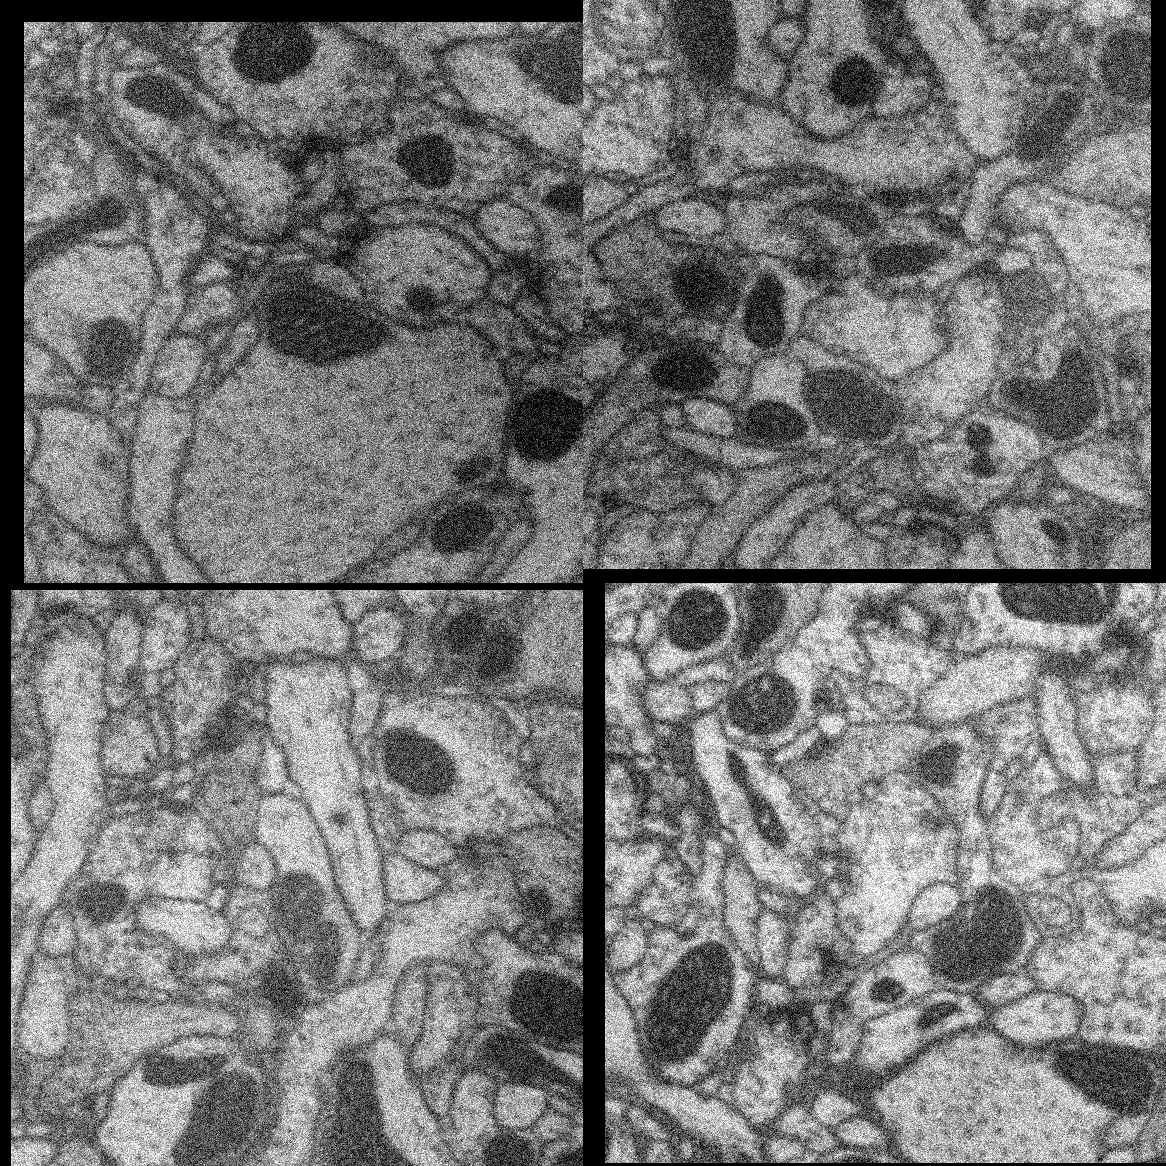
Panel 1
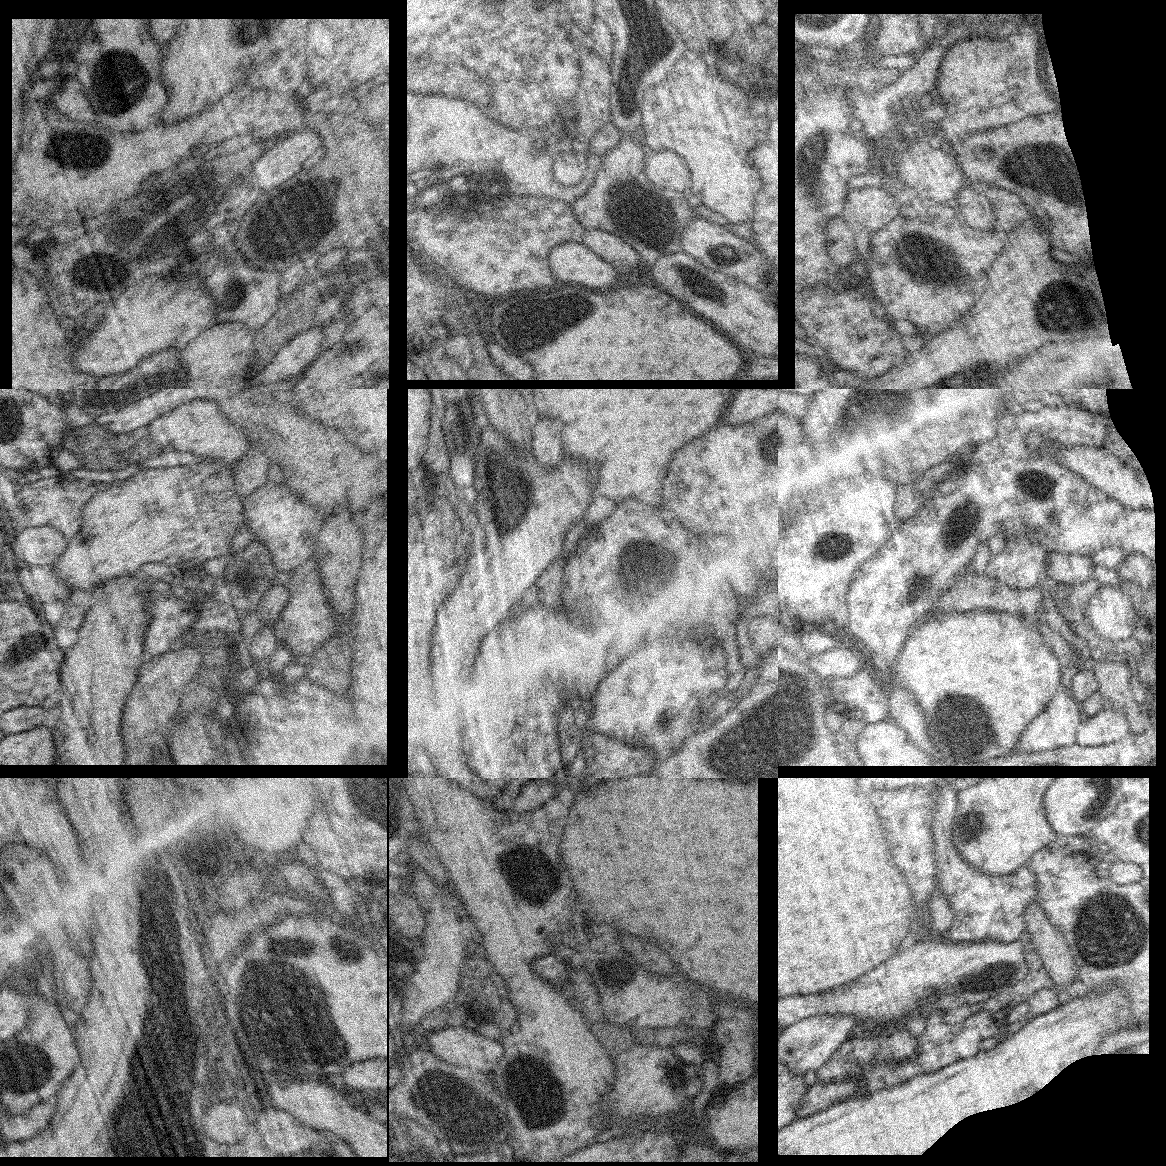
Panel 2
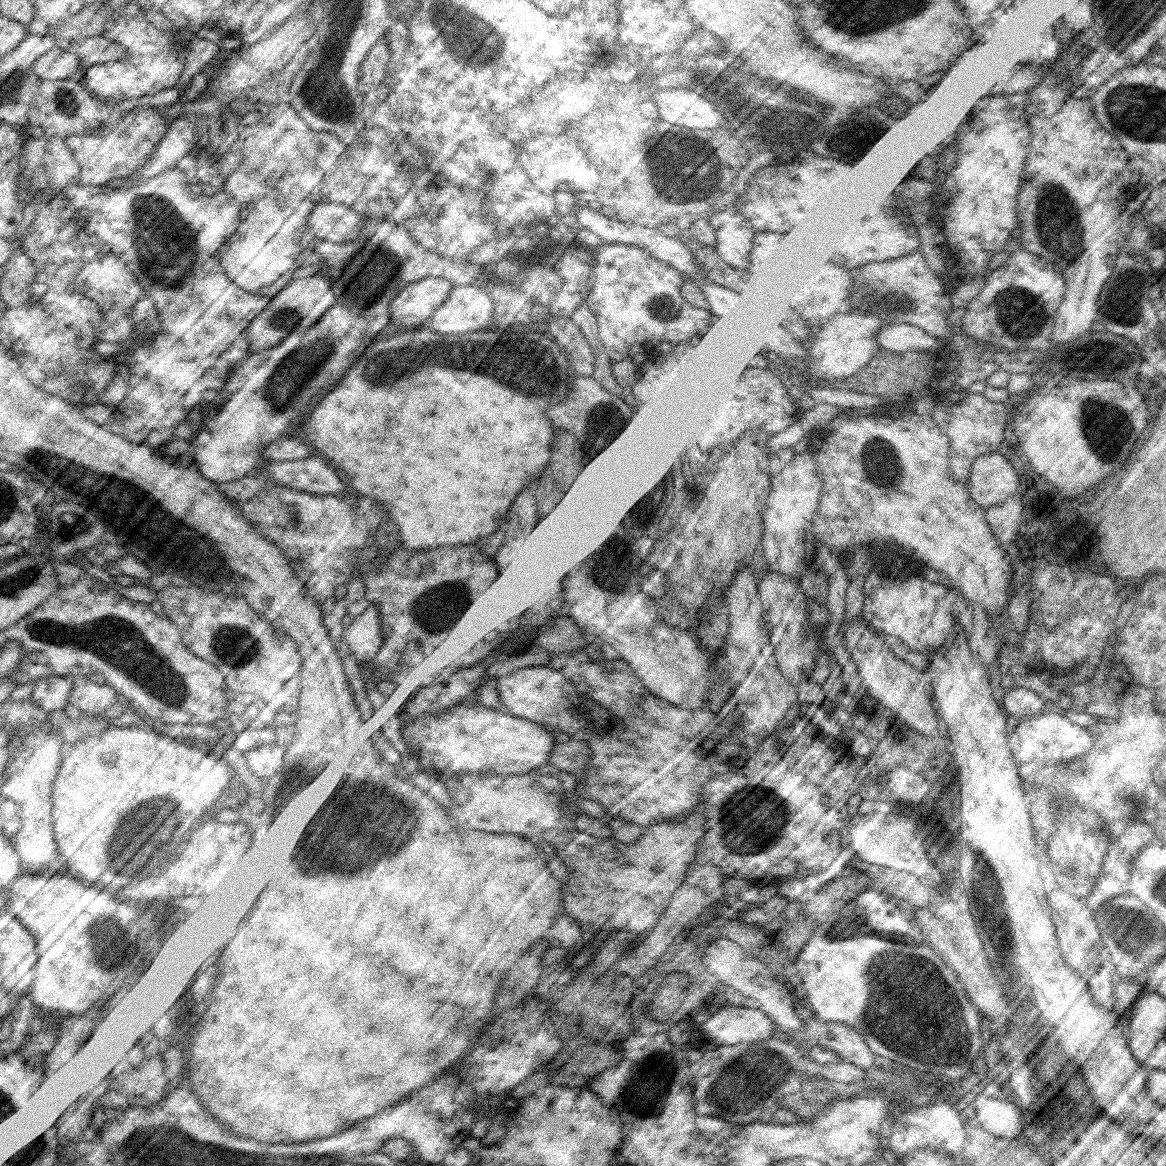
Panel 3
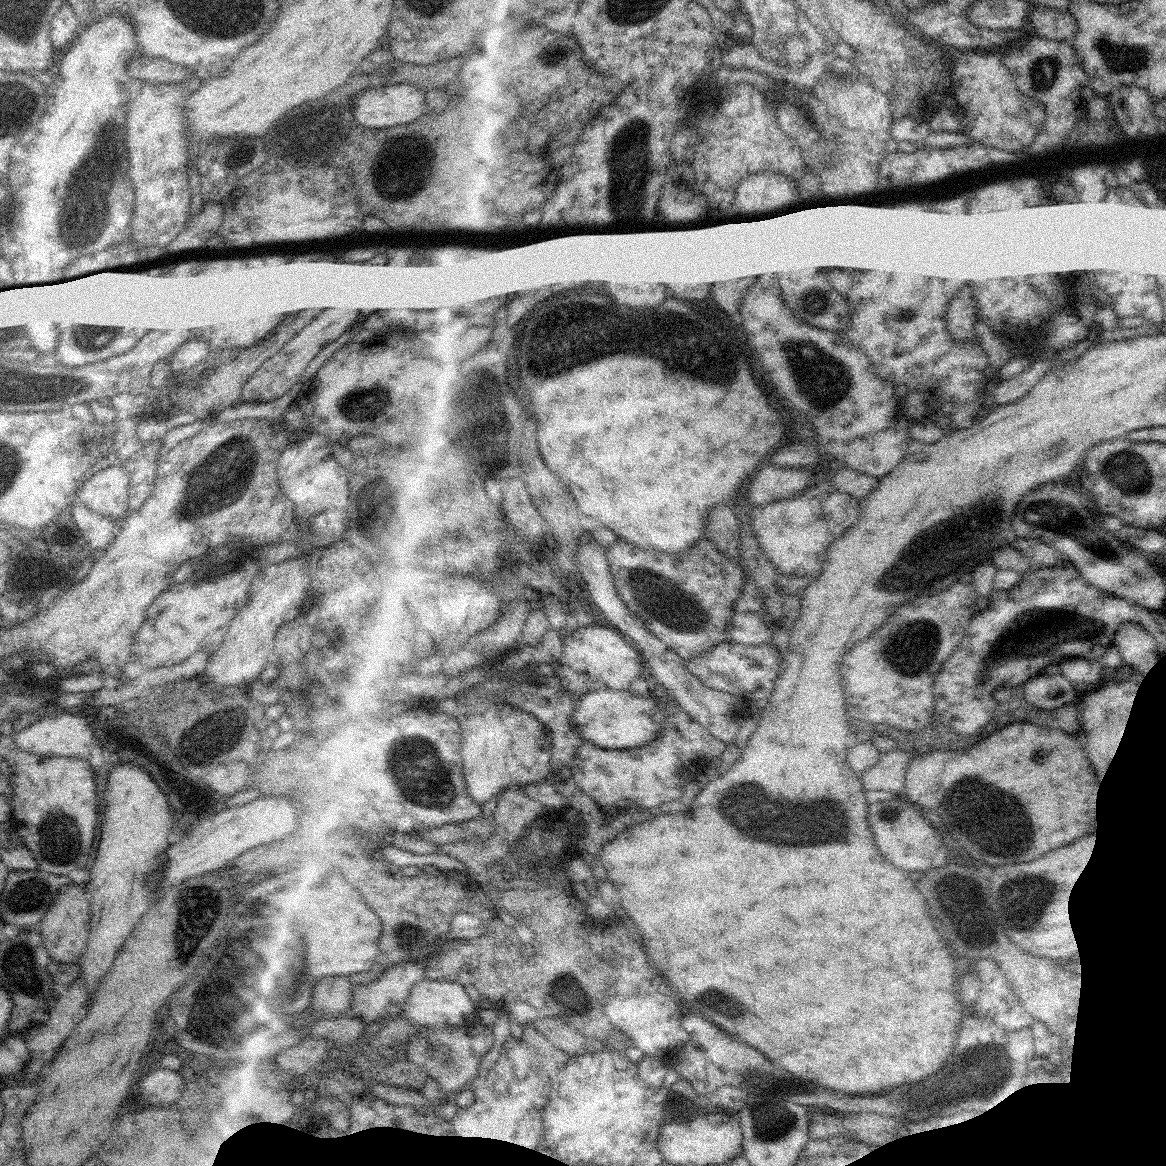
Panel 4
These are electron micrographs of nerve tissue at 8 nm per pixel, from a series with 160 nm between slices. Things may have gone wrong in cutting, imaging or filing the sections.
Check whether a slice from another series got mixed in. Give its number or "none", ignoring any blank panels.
none

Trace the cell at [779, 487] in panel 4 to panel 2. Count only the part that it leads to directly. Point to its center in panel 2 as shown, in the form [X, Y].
[750, 402]

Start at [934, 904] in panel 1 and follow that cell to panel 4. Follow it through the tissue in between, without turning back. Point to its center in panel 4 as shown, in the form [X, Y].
[765, 198]

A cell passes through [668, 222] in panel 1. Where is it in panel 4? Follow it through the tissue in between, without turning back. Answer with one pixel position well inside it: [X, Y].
[398, 106]

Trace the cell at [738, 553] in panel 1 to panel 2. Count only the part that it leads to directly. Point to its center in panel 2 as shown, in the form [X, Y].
[192, 426]

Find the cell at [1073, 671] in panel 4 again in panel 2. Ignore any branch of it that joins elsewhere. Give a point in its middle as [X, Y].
[1062, 568]

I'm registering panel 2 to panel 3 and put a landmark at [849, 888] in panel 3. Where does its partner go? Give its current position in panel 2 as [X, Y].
[309, 891]

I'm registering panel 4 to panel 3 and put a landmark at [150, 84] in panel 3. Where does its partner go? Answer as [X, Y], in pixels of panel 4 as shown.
[970, 36]

